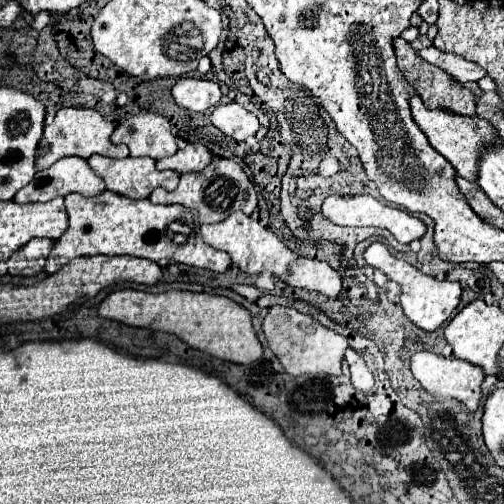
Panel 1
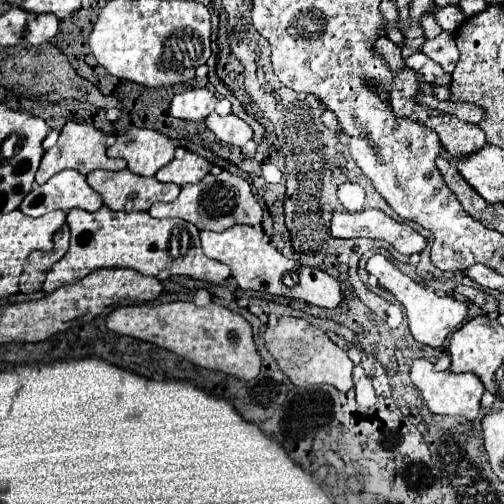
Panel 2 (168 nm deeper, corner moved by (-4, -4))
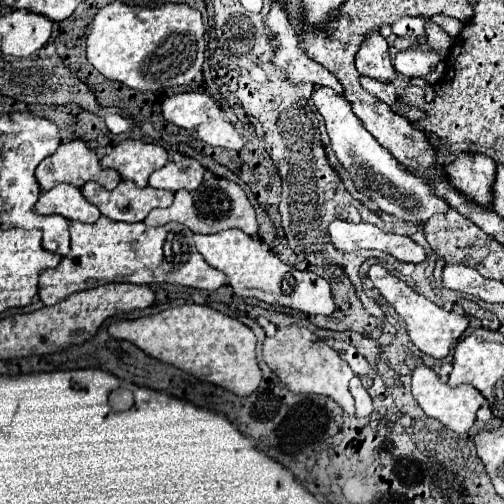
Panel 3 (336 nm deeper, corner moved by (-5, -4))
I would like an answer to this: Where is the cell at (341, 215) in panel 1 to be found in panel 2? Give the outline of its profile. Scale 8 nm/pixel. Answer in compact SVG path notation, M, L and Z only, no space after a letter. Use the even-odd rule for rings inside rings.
M367 208L361 212L333 212L331 234L335 238L381 238L395 246L401 254L421 252L427 246L427 240L413 230L409 224L397 222L379 208Z

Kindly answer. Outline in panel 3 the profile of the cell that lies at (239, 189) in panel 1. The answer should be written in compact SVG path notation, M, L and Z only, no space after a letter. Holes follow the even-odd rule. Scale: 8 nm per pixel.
M206 176L206 180L200 184L198 190L180 190L174 194L174 202L168 208L154 208L146 220L148 226L164 226L168 222L180 222L188 226L196 234L216 234L228 228L238 228L248 236L254 236L258 232L258 222L252 204L248 202L246 194L236 182L230 182L226 178L218 176Z

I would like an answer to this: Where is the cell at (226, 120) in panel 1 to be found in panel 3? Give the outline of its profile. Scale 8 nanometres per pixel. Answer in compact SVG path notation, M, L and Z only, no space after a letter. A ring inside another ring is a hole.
M214 118L198 126L198 138L208 146L220 146L226 150L240 150L244 146L242 136L224 118Z

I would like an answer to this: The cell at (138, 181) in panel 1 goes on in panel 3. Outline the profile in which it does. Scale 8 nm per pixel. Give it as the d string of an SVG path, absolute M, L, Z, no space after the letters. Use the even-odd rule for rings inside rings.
M122 180L114 190L100 188L98 182L86 182L82 196L94 204L102 216L116 222L142 222L150 210L168 208L174 194L156 188L138 188L130 180Z

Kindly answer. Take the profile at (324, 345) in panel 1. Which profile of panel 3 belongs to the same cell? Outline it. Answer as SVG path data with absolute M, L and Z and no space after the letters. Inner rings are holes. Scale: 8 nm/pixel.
M304 326L280 328L272 338L264 340L262 358L268 368L280 378L280 382L294 394L322 394L340 404L340 408L350 416L354 414L354 398L348 392L348 382L354 378L352 368L330 348L324 340L316 338Z

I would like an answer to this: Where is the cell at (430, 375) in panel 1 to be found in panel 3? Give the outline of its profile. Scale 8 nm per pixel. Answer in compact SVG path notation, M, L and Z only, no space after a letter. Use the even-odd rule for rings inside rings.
M418 364L412 372L412 394L414 394L416 402L420 404L420 408L430 418L438 420L444 428L454 430L456 434L464 434L472 428L472 424L476 420L476 412L484 404L484 396L476 388L472 388L468 384L462 384L460 388L450 388L446 382L440 382L438 374L424 364Z

